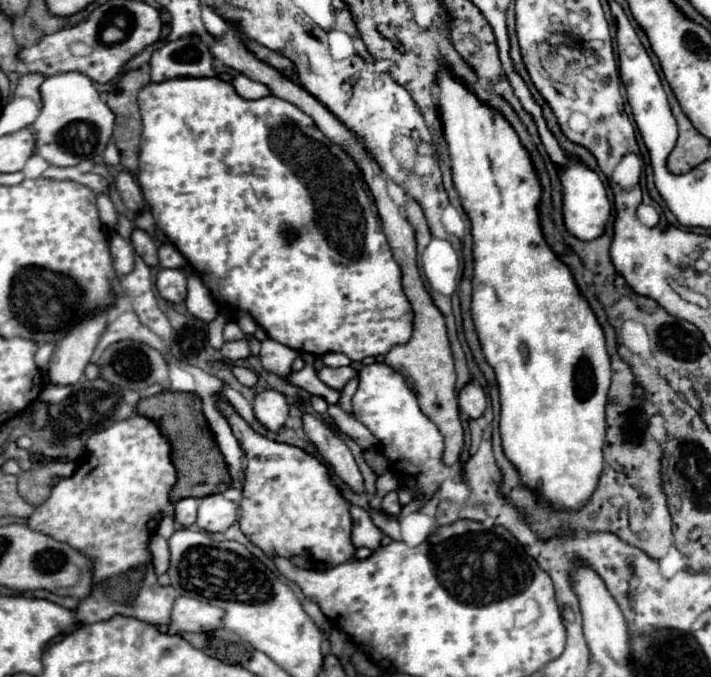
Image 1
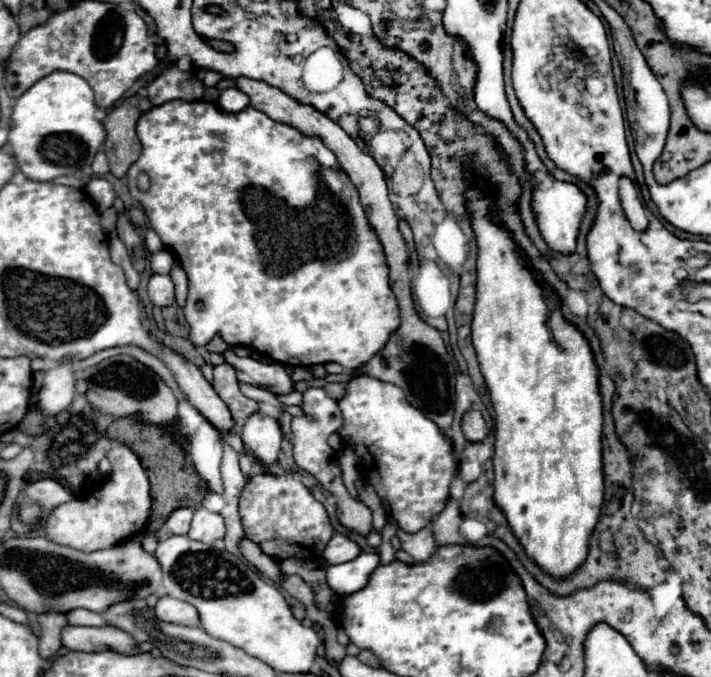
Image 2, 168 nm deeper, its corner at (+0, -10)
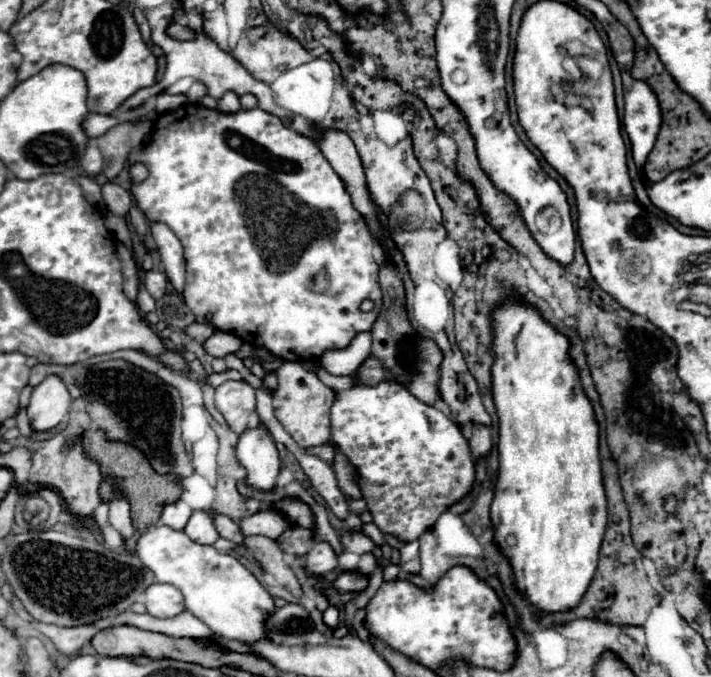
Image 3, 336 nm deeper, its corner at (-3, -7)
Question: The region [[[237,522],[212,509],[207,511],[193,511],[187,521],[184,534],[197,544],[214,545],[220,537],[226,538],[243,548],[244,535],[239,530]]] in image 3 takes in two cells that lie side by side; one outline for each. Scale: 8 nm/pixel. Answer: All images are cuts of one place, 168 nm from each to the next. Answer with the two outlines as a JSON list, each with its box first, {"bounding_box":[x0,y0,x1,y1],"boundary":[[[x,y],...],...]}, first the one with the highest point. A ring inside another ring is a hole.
[{"bounding_box":[207,509,244,549],"boundary":[[[212,509],[207,510],[207,514],[213,519],[213,525],[215,525],[215,530],[219,533],[219,537],[234,542],[239,549],[243,548],[244,535],[240,532],[237,522],[231,520],[231,517],[225,516],[225,514],[214,512]]]},{"bounding_box":[183,511,220,545],"boundary":[[[193,511],[183,532],[190,540],[202,545],[214,545],[220,538],[207,511]]]}]

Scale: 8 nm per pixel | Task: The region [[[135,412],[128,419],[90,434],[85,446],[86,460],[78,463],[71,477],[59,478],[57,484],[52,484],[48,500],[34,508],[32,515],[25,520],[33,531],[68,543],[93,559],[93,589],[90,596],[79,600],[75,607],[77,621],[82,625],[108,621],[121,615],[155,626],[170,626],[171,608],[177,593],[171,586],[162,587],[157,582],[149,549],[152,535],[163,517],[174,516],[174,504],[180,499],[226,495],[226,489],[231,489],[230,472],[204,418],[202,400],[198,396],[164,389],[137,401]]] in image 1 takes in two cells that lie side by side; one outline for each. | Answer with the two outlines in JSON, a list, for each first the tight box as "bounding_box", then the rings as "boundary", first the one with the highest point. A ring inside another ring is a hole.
[{"bounding_box":[136,389,231,504],"boundary":[[[164,389],[151,397],[137,401],[136,410],[140,416],[150,419],[168,439],[171,447],[172,464],[176,469],[176,483],[169,498],[173,504],[180,499],[204,498],[208,495],[226,495],[231,489],[231,475],[224,456],[216,445],[211,429],[202,412],[202,400],[188,392],[177,393]]]},{"bounding_box":[25,413,177,626],"boundary":[[[136,413],[103,431],[90,434],[85,450],[86,460],[78,463],[71,477],[59,478],[57,484],[52,484],[48,500],[34,508],[25,523],[33,531],[68,543],[73,549],[87,553],[93,559],[93,589],[90,596],[79,600],[75,607],[77,621],[82,625],[108,621],[121,615],[155,626],[170,626],[171,608],[177,593],[171,586],[162,587],[158,584],[149,549],[152,535],[163,517],[174,516],[174,504],[170,501],[169,494],[177,475],[168,439],[150,419]]]}]

